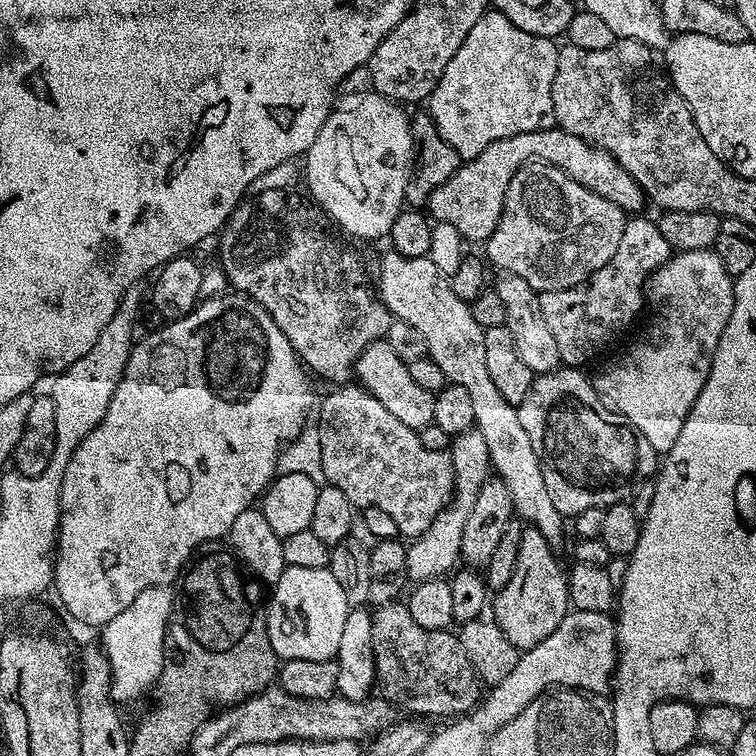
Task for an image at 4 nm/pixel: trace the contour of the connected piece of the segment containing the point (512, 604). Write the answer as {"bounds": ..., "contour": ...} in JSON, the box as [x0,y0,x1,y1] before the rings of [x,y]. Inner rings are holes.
{"bounds":[491,526,570,650],"contour":[[[531,526],[525,527],[522,542],[518,542],[518,563],[514,566],[514,575],[491,601],[491,619],[496,621],[502,634],[510,638],[515,648],[523,650],[538,646],[542,638],[558,630],[558,622],[562,622],[562,618],[570,611],[568,573],[565,565],[560,565],[552,552],[555,552],[553,545],[542,538],[540,531]]]}

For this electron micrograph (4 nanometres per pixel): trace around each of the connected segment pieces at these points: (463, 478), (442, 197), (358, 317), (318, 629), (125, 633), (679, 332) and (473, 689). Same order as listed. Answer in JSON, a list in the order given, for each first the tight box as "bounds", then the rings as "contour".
[{"bounds":[407,427,490,582],"contour":[[[476,427],[467,428],[451,437],[450,455],[452,458],[452,498],[446,507],[436,515],[430,530],[415,537],[407,545],[408,579],[412,582],[444,578],[457,567],[462,546],[462,526],[466,526],[466,518],[470,518],[470,510],[474,510],[474,501],[478,499],[478,490],[490,479],[490,450],[486,450],[486,438]]]},{"bounds":[426,126,645,242],"contour":[[[553,126],[490,142],[490,146],[482,150],[482,154],[478,154],[473,160],[463,161],[460,169],[446,178],[446,182],[442,182],[442,186],[438,186],[434,194],[430,194],[426,205],[427,215],[433,221],[454,226],[454,230],[458,230],[458,234],[462,234],[466,242],[487,242],[490,234],[494,234],[494,226],[498,226],[498,218],[502,218],[502,206],[506,190],[510,186],[510,178],[518,174],[523,164],[533,162],[553,164],[556,168],[561,168],[570,178],[574,178],[574,182],[586,186],[586,190],[594,190],[594,194],[602,194],[606,202],[614,202],[614,206],[618,206],[625,214],[640,214],[645,211],[644,191],[606,149],[587,144],[582,138]]]},{"bounds":[218,189,394,386],"contour":[[[282,189],[266,190],[265,193],[255,198],[241,200],[218,233],[218,241],[220,240],[218,267],[226,274],[229,285],[235,291],[240,292],[243,296],[249,296],[254,302],[258,302],[258,306],[262,306],[266,310],[266,314],[270,314],[270,318],[274,318],[274,322],[278,324],[278,330],[282,330],[282,334],[286,334],[290,346],[294,346],[296,355],[300,358],[300,363],[309,373],[317,372],[322,379],[333,380],[331,382],[333,385],[343,386],[353,379],[356,360],[364,353],[366,346],[387,337],[388,327],[391,326],[394,317],[379,295],[374,294],[373,285],[372,288],[368,285],[368,272],[364,269],[363,258],[347,244],[349,241],[333,227],[328,217],[316,207],[315,203],[303,195],[300,197],[297,192],[296,190],[284,191]]]},{"bounds":[266,567,350,661],"contour":[[[285,567],[282,578],[278,578],[271,592],[266,604],[268,633],[270,646],[274,646],[277,657],[281,661],[333,659],[339,650],[350,605],[331,570],[328,567],[318,570]]]},{"bounds":[102,587,174,706],"contour":[[[171,587],[142,590],[118,618],[102,629],[102,647],[110,658],[112,671],[112,698],[117,705],[124,706],[127,700],[134,700],[144,691],[151,689],[160,679],[164,669],[164,635],[168,633],[168,619],[172,616],[174,592]]]},{"bounds":[594,248,735,454],"contour":[[[707,248],[676,252],[648,279],[646,308],[649,313],[653,312],[653,316],[644,333],[617,360],[610,361],[594,376],[596,393],[614,411],[626,417],[637,432],[646,434],[646,442],[650,442],[658,454],[668,452],[670,446],[674,446],[682,422],[686,422],[698,394],[702,394],[702,386],[706,386],[714,350],[722,338],[722,330],[726,330],[726,322],[730,322],[735,297],[734,278],[726,266],[722,266],[722,258],[718,258],[716,251]]]},{"bounds":[371,602,482,718],"contour":[[[404,602],[379,605],[371,615],[375,683],[378,692],[380,690],[379,695],[389,700],[393,708],[405,708],[408,714],[418,718],[459,718],[481,703],[482,681],[476,675],[470,658],[466,658],[459,635],[448,630],[435,632],[418,626],[418,622],[410,618],[410,610]]]}]

